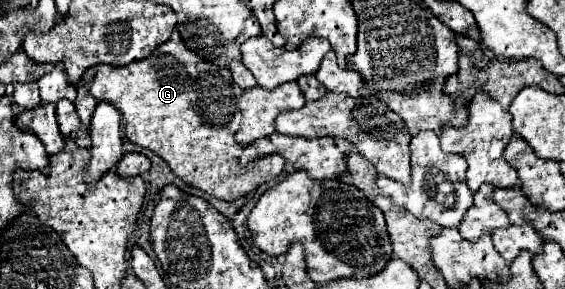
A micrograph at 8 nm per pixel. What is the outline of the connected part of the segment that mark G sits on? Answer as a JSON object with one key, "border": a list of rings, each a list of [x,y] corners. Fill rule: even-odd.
{"border":[[[178,31],[150,59],[130,63],[128,67],[98,65],[90,93],[120,111],[128,141],[154,151],[186,185],[212,197],[236,201],[284,171],[286,161],[280,155],[268,155],[254,167],[240,165],[242,147],[234,135],[240,127],[238,99],[242,89],[232,81],[230,69],[198,59],[182,43]]]}

